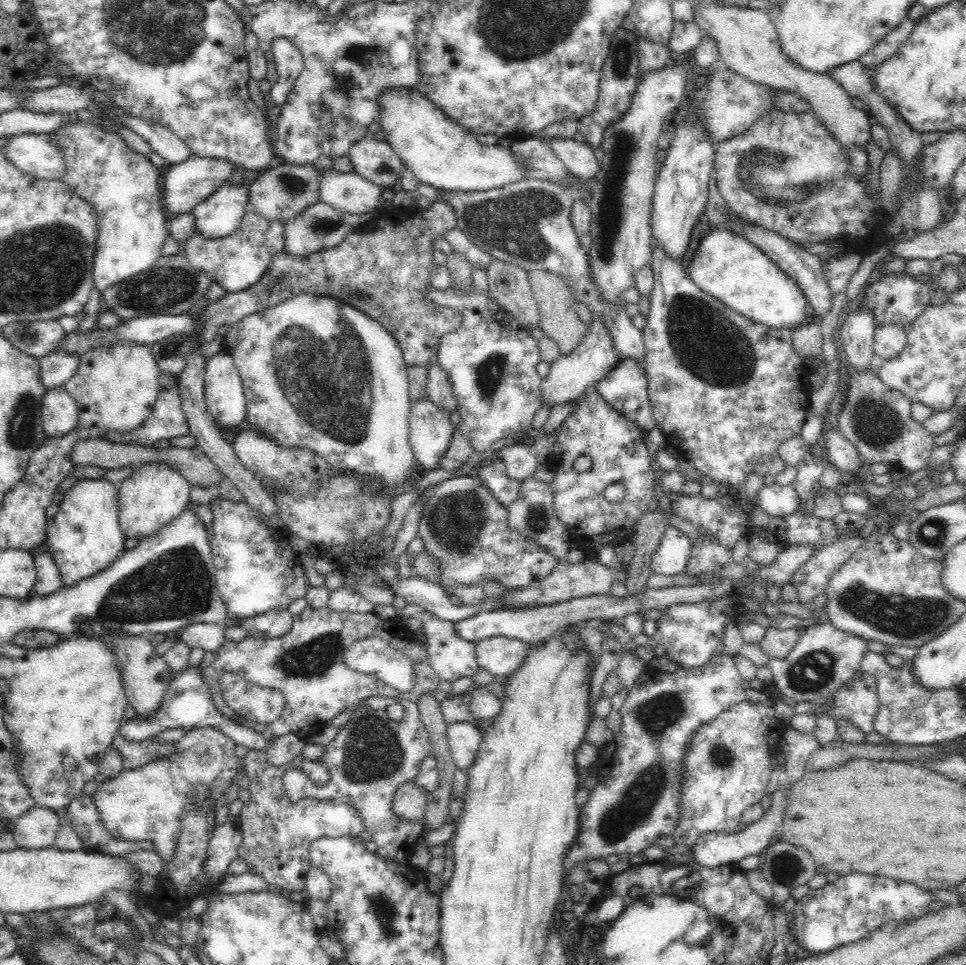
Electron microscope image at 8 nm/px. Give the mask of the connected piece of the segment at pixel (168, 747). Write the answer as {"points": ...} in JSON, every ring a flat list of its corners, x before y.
{"points":[[120,734,114,738,112,748,121,753,124,770,133,770,156,760,172,757,177,752,177,744,172,742,159,744,155,737,142,742,129,742]]}

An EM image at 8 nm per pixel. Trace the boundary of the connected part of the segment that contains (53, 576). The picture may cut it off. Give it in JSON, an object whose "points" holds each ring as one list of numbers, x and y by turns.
{"points":[[43,547,32,551,32,557,34,557,37,572,34,592,38,596,48,596,48,594,58,592,63,584,62,579,60,579,60,571,58,571,52,555]]}

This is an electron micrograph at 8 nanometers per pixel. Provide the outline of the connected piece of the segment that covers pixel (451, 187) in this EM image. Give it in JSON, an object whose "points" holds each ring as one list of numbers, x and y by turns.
{"points":[[390,87,379,94,376,102,379,110,378,121,381,124,381,130,384,130,386,134,385,140,402,159,404,166,415,174,419,182,446,191,464,192,500,188,502,185,524,178,525,168,519,160,513,157,509,147,498,143,492,146,482,146,478,142,477,135,448,118,441,108,422,95,416,87]]}

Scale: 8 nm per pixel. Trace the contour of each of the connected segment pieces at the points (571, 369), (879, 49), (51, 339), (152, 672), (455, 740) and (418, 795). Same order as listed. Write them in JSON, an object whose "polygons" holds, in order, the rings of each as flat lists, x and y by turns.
{"polygons":[[[593,317,592,327,589,328,589,334,578,343,572,352,567,355,560,355,554,362,549,363,550,372,548,376,542,379,539,395,542,399,542,405,556,406,556,404,566,404,573,402,578,397,584,395,586,388,596,385,620,360,613,349,613,342,608,329,600,319]],[[906,17,894,30,889,31,889,34,884,36,884,39,880,40,876,46,860,56,859,61,870,70,874,65,879,65,884,60,888,60,908,41,912,35,912,30,914,30,914,24,916,24,916,20,912,21]],[[57,319,13,322,2,330,18,350,37,359,56,352,66,342,66,334]],[[91,621,92,636,103,640,115,654,115,661,120,671,121,681,128,705,136,709,136,717,146,720,159,707,164,691,168,688,171,678,171,670,164,657,159,656,155,651,155,641,147,634,133,635,119,632,111,633,108,627,96,621]],[[454,722,446,728,448,747,456,767,468,770,476,761,483,733,469,722]],[[416,780,402,784,394,794,392,810,404,821,422,823,425,821,426,791,416,787]]]}

